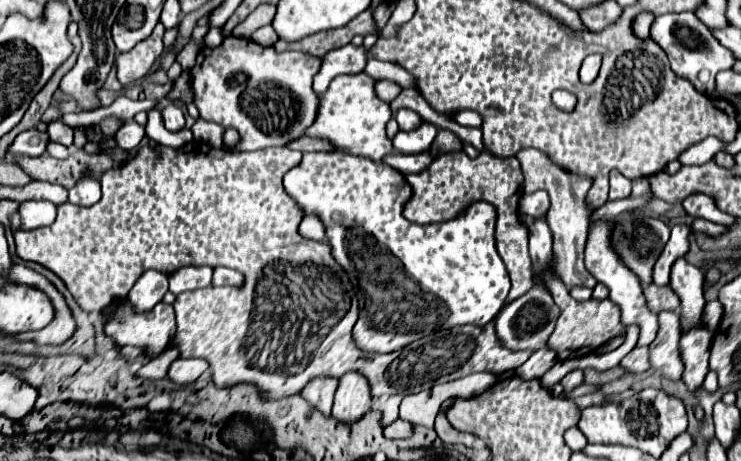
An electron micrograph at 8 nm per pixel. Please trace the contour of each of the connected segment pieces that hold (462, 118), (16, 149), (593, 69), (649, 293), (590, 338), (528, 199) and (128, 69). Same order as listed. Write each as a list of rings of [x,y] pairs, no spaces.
[[[460,111],[452,117],[452,121],[466,127],[480,127],[480,115],[474,111]]]
[[[36,129],[22,131],[8,145],[6,159],[12,159],[14,155],[32,155],[32,157],[38,157],[38,155],[42,155],[46,151],[46,143],[48,143],[48,133],[40,133]]]
[[[588,55],[582,63],[582,69],[580,69],[580,81],[582,83],[592,83],[598,75],[598,69],[600,69],[600,57],[598,55]]]
[[[646,285],[644,297],[648,303],[648,309],[652,313],[660,311],[676,311],[680,307],[680,297],[670,287],[658,287],[658,285]]]
[[[548,271],[544,275],[544,281],[546,281],[546,287],[552,289],[550,293],[552,293],[556,305],[560,307],[556,331],[548,339],[548,345],[554,347],[554,351],[558,353],[558,359],[574,359],[574,357],[594,353],[602,343],[606,343],[610,337],[614,337],[622,331],[620,307],[616,307],[616,303],[612,303],[610,299],[602,299],[602,301],[590,299],[586,303],[578,303],[570,297],[570,293],[562,285],[562,281],[552,271]]]
[[[536,191],[532,195],[526,195],[520,199],[520,209],[536,219],[544,217],[546,211],[550,209],[550,197],[546,191]]]
[[[158,23],[148,39],[140,41],[132,51],[120,53],[116,57],[120,83],[128,85],[132,81],[144,77],[162,53],[164,53],[164,25]]]

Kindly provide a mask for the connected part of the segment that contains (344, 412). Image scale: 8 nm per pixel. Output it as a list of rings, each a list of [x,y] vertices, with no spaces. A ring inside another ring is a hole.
[[[348,373],[340,379],[332,417],[340,423],[356,423],[364,413],[370,411],[370,387],[360,373]]]

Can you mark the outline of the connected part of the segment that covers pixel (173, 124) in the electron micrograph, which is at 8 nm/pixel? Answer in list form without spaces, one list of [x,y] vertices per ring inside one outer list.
[[[170,105],[170,107],[166,107],[162,111],[162,117],[164,117],[164,125],[166,125],[168,131],[184,129],[184,113],[182,113],[182,109]]]

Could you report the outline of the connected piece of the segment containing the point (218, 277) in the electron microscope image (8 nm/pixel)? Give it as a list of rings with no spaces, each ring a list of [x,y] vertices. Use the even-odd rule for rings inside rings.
[[[216,267],[214,269],[214,279],[212,279],[212,285],[240,285],[244,283],[244,275],[234,271],[234,269],[228,269],[228,267]]]

